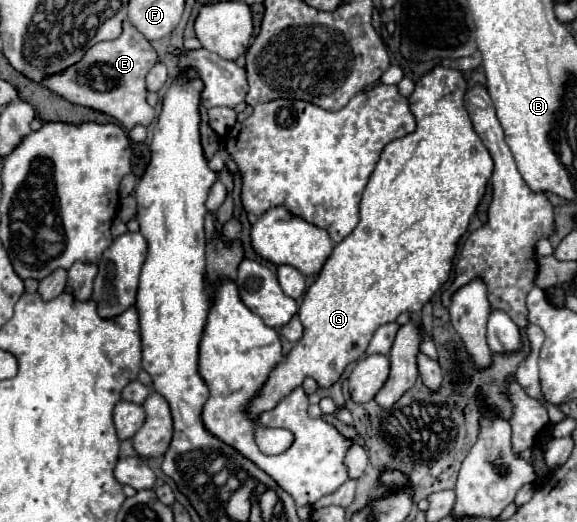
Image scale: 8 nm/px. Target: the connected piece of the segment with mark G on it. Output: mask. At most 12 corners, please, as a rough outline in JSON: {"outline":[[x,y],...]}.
{"outline":[[463,74],[415,84],[253,400],[323,388],[447,282],[493,174]]}

